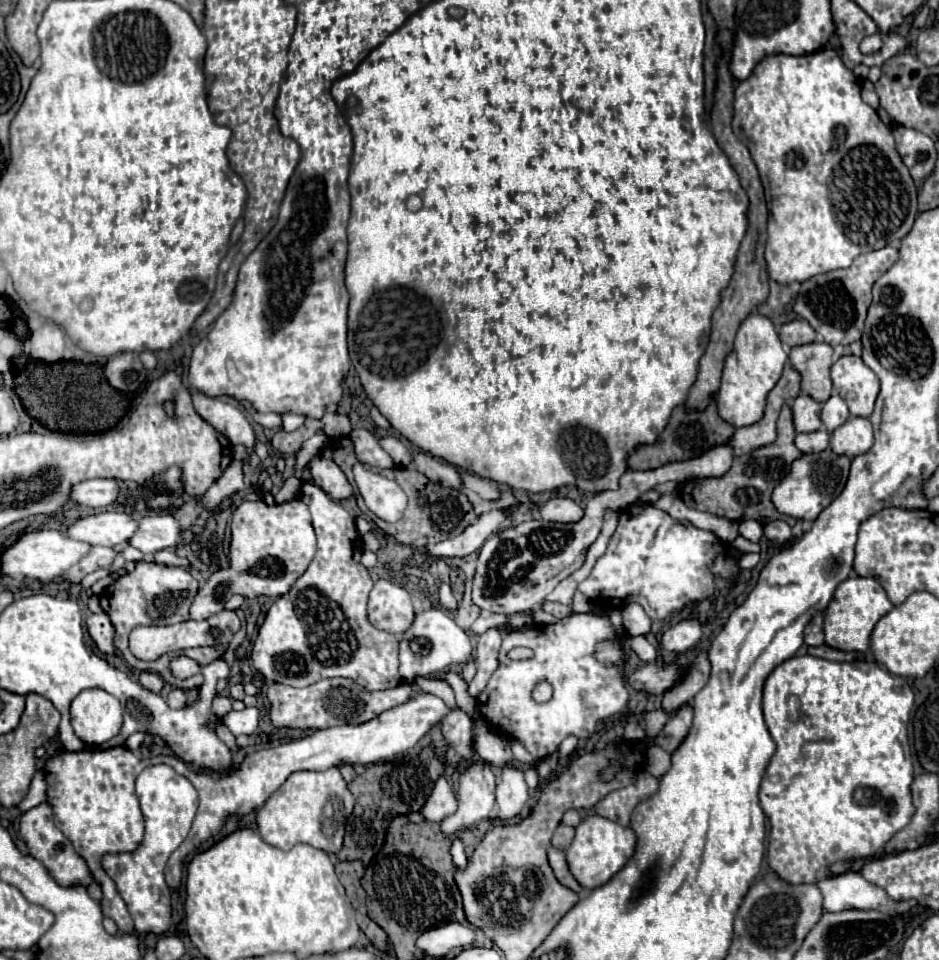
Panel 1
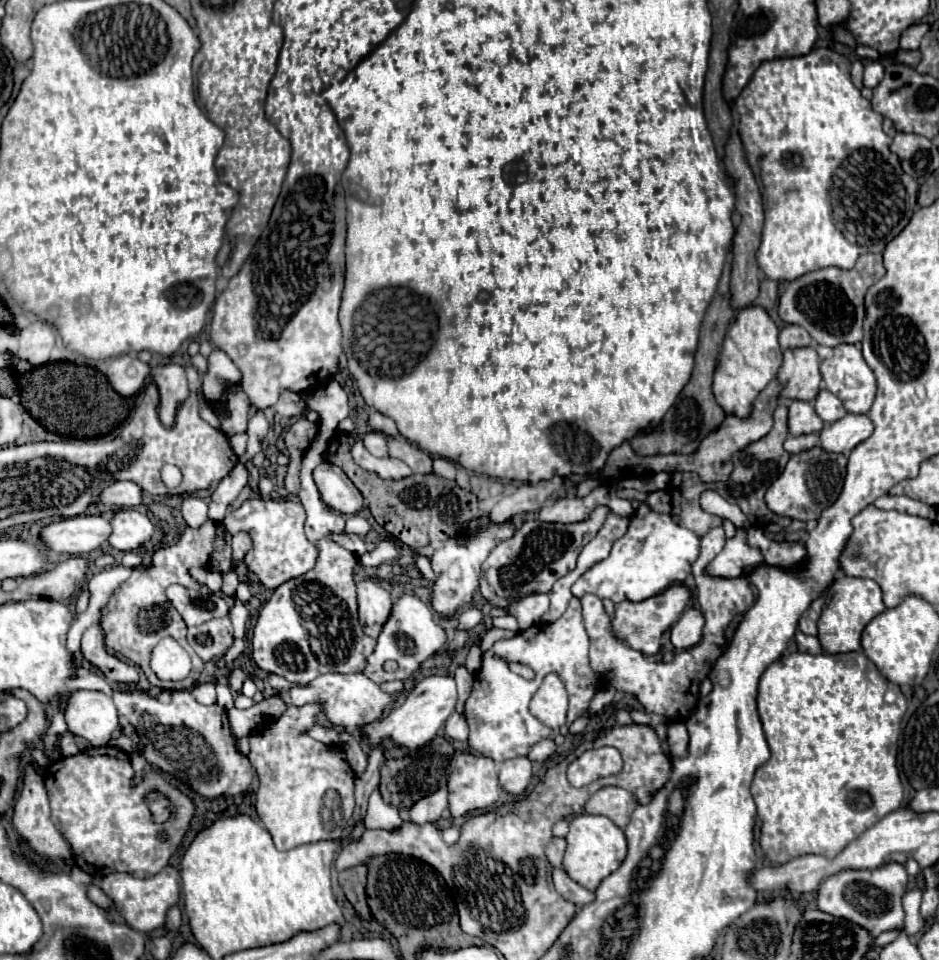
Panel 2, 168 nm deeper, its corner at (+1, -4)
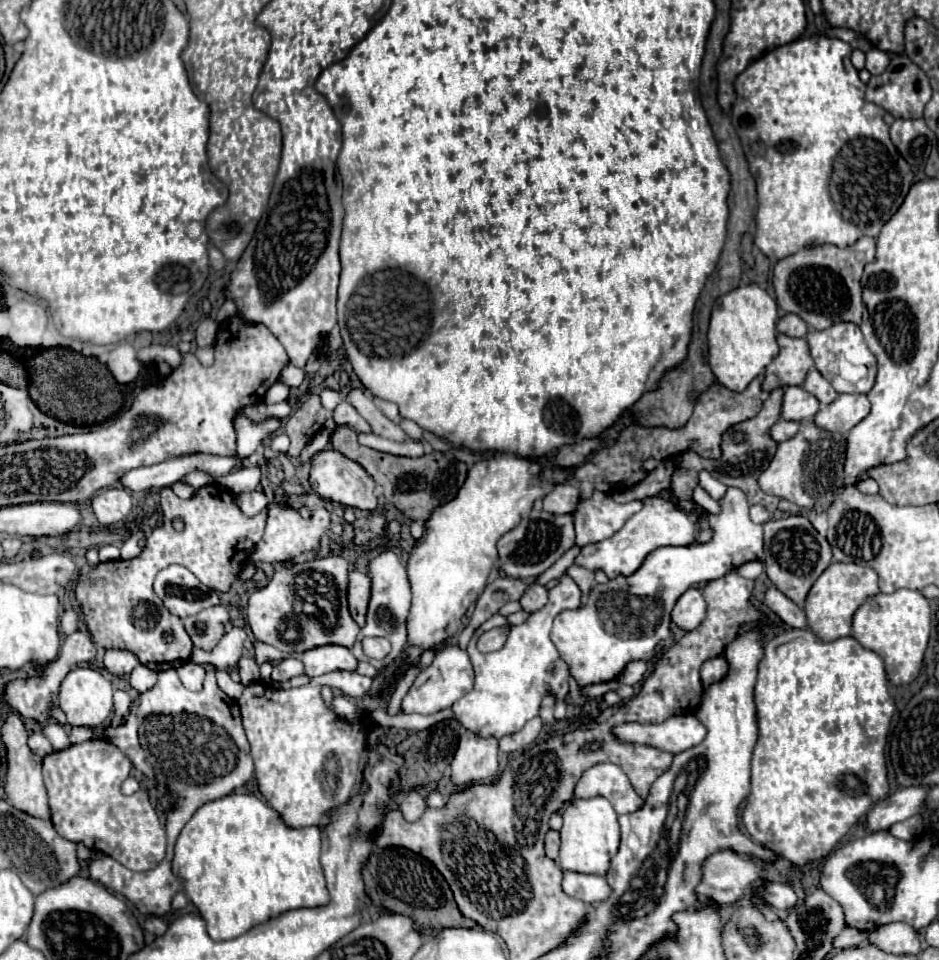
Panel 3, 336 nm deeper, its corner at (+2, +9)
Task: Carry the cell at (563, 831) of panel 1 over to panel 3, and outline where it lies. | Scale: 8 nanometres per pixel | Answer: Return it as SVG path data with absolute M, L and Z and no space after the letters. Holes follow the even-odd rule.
M549 830L547 836L545 836L545 852L547 852L547 856L549 856L551 860L557 860L557 858L559 858L559 844L561 844L559 832Z

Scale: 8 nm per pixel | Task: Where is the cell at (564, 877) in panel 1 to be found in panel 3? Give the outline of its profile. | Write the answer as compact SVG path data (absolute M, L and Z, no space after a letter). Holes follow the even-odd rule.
M563 870L563 890L565 890L565 894L569 894L585 904L601 902L611 894L609 884L605 882L603 876L579 874L579 872L569 872L569 870Z

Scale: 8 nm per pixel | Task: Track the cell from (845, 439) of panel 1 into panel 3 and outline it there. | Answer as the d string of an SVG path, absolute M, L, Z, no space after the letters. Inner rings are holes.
M841 394L815 414L815 424L823 430L845 434L869 414L869 408L865 394Z

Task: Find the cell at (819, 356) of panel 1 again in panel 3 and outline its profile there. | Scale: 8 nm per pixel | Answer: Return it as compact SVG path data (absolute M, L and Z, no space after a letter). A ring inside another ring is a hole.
M785 334L777 336L779 354L767 366L763 392L771 392L775 388L785 386L801 386L813 368L813 358L809 354L809 344L805 338L791 338Z

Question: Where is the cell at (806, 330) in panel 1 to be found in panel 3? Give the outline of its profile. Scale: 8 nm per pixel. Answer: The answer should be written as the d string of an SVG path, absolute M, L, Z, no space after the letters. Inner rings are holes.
M785 314L785 316L781 316L781 318L779 318L779 322L777 322L777 330L779 330L781 334L797 336L797 338L807 336L807 332L809 332L809 328L807 328L805 320L803 320L803 318L799 318L797 314Z

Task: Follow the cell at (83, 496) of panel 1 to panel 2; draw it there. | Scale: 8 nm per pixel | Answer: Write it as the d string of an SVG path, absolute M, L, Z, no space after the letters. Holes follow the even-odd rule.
M116 481L100 493L100 503L110 507L138 507L142 503L144 491L132 481Z

